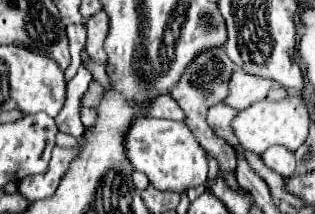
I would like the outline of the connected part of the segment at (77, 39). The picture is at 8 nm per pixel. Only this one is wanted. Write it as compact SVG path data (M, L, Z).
M68 25L66 33L70 39L70 55L72 55L72 63L66 69L66 81L70 81L76 75L76 69L81 64L81 51L86 42L86 27L84 25Z

